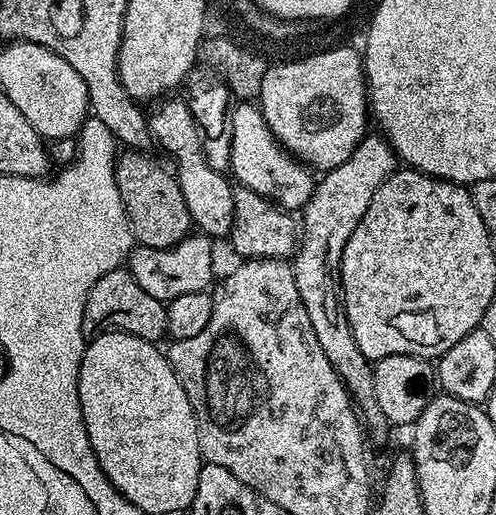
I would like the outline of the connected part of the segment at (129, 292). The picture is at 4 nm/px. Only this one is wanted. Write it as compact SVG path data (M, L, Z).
M119 268L100 276L96 284L92 284L92 292L88 292L88 300L84 304L82 332L87 339L97 338L108 332L124 332L132 336L140 336L155 344L167 337L166 328L167 303L156 300L156 296L148 296L140 284L131 276L129 269Z

